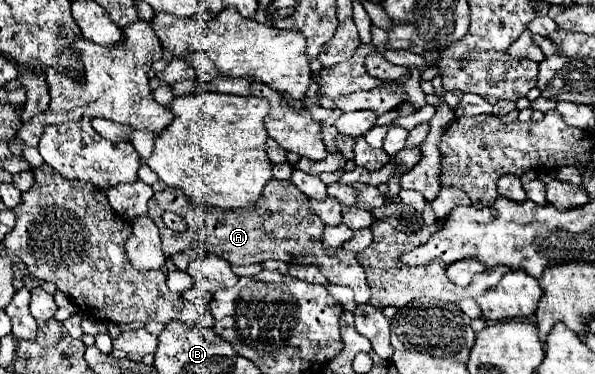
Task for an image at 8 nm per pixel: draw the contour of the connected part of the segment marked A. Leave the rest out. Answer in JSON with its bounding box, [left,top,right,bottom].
[147,178,371,304]

